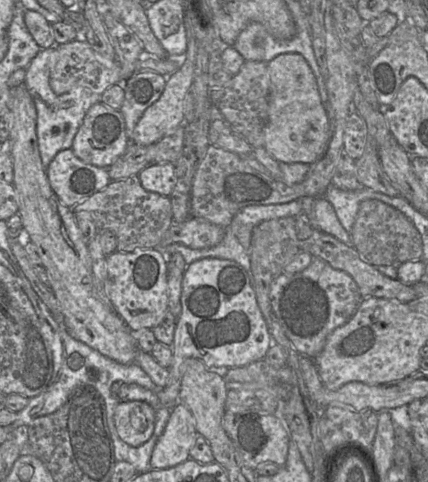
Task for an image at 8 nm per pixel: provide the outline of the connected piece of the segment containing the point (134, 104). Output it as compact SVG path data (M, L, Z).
M140 71L122 84L125 96L119 111L124 117L126 133L130 141L145 110L154 104L164 92L166 76L153 71Z

